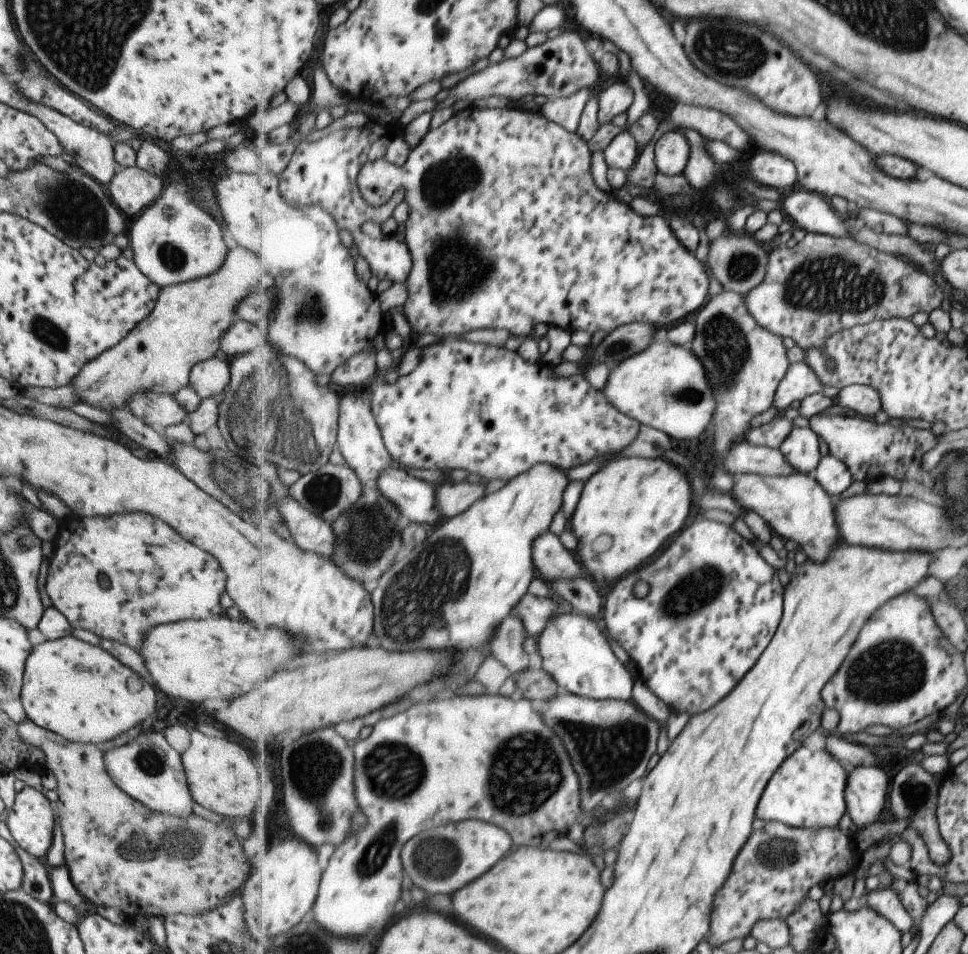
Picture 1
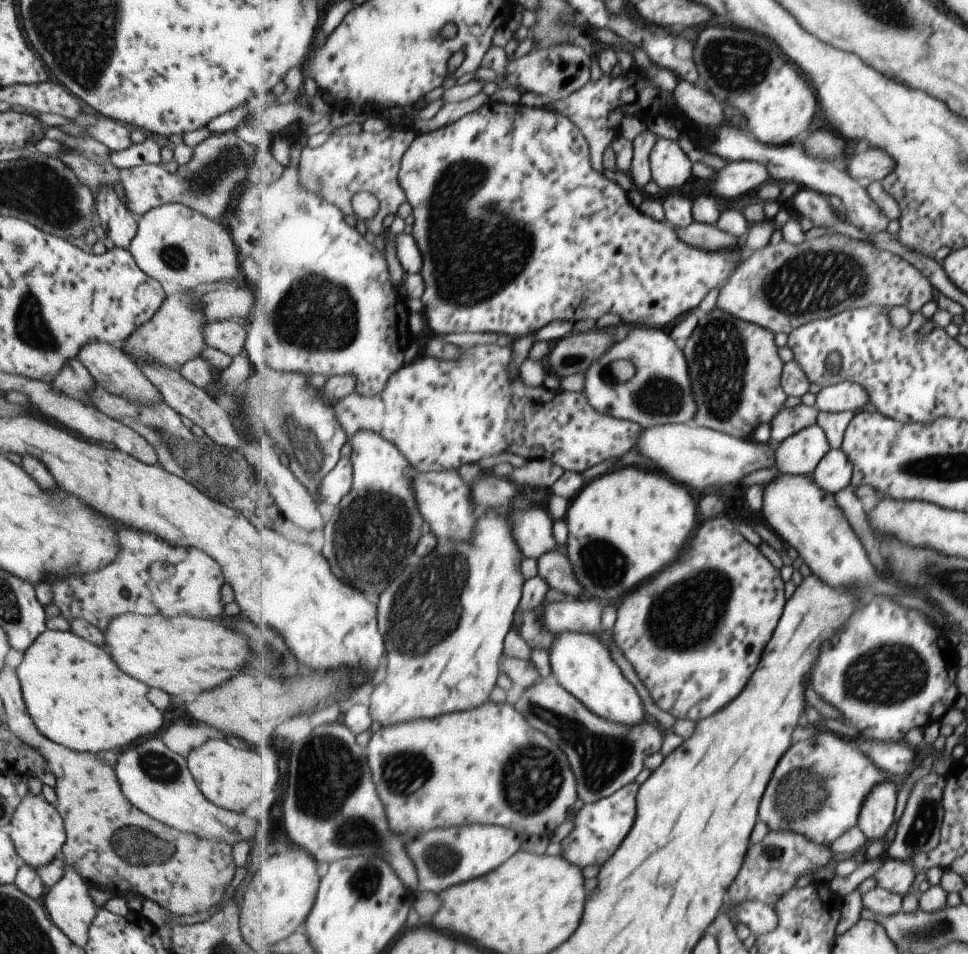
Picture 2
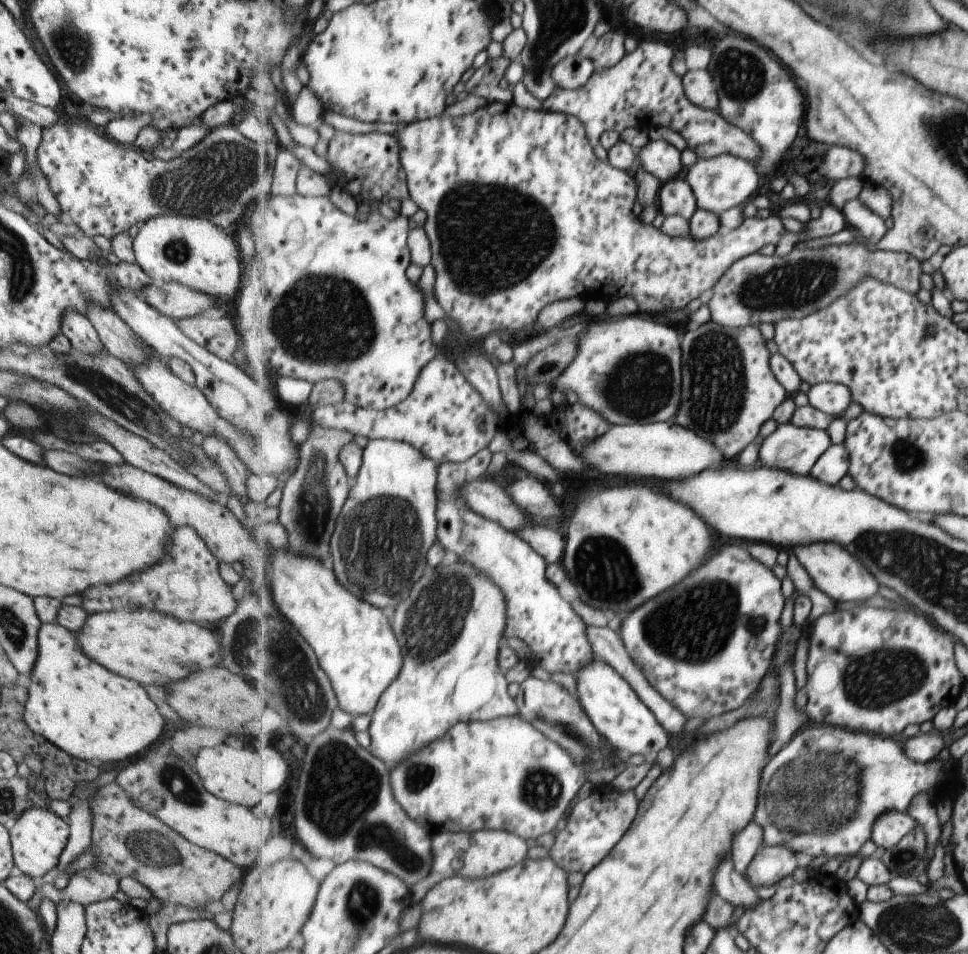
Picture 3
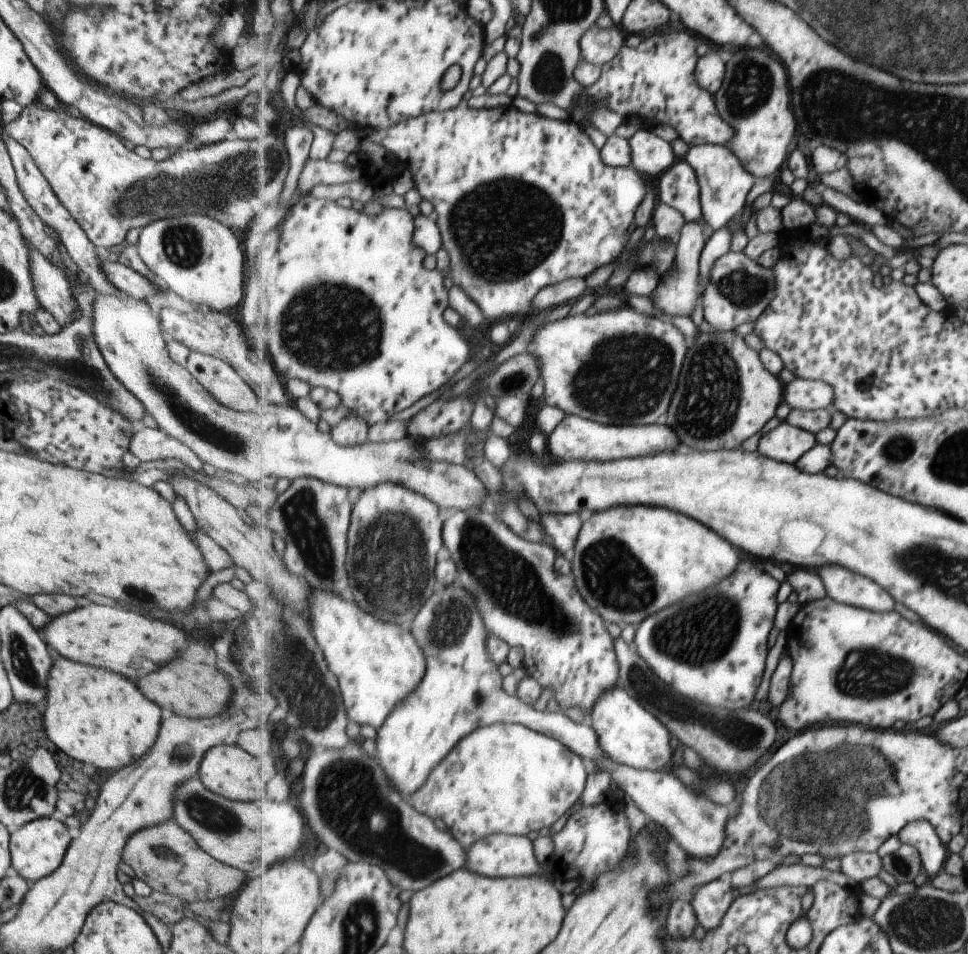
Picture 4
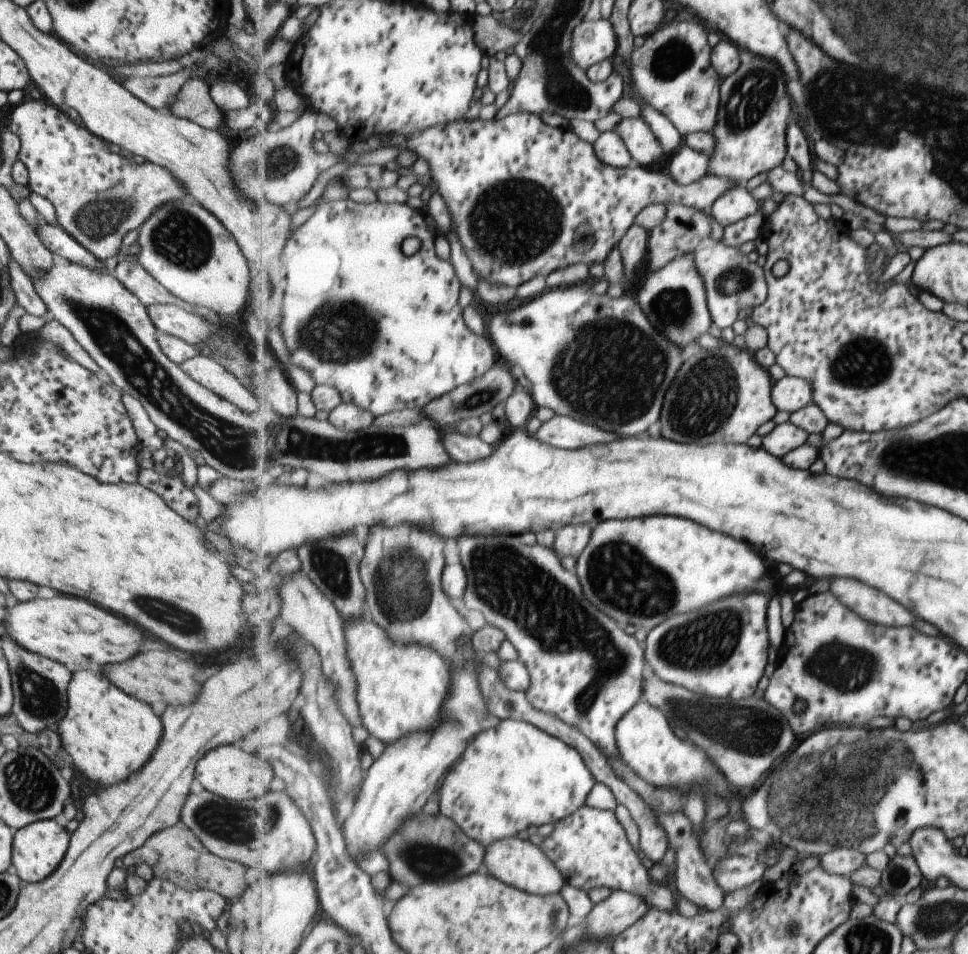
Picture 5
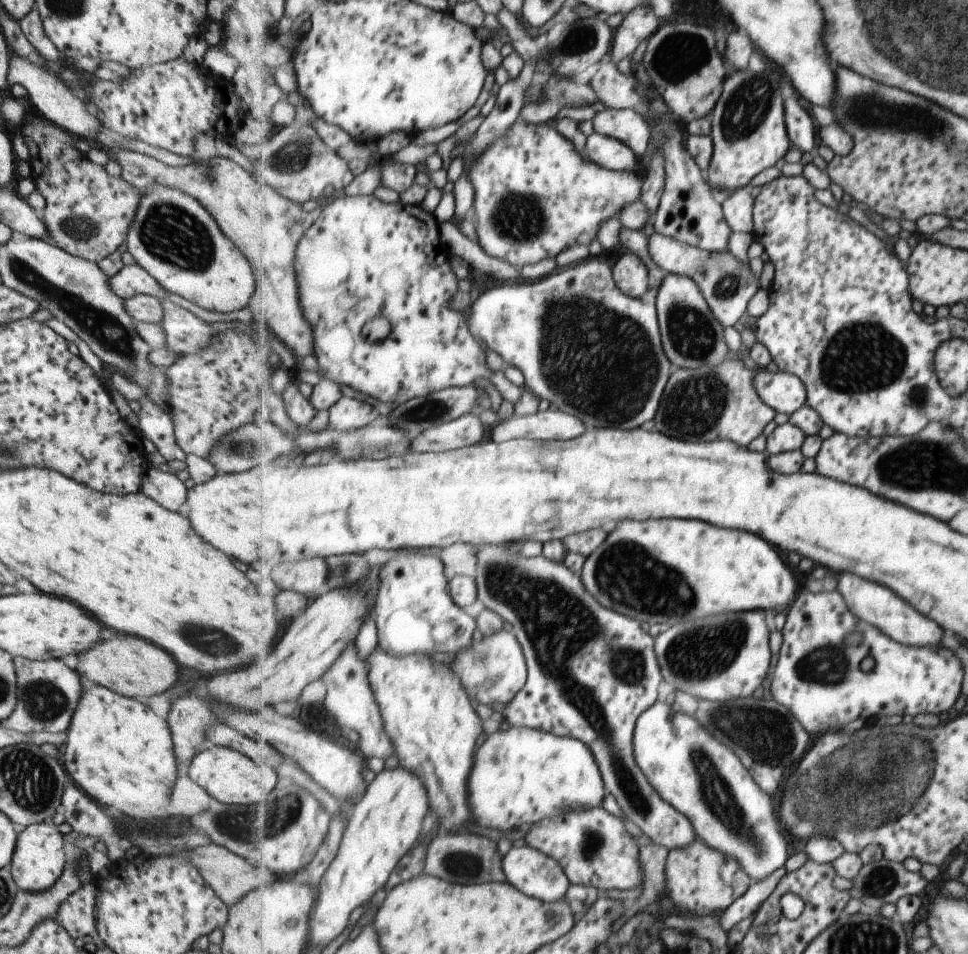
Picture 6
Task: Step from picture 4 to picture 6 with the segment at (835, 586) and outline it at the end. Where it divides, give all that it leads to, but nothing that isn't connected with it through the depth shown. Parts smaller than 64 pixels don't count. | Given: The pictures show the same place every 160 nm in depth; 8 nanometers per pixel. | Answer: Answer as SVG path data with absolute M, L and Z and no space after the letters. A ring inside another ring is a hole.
M841 574L837 588L841 594L845 594L845 602L849 602L849 610L853 610L853 614L857 614L861 620L885 630L885 634L889 634L891 638L897 638L898 643L923 647L927 647L927 644L929 646L941 644L939 640L943 634L941 628L935 622L921 616L921 612L917 612L913 606L909 606L903 598L893 594L889 588L863 580L855 574Z

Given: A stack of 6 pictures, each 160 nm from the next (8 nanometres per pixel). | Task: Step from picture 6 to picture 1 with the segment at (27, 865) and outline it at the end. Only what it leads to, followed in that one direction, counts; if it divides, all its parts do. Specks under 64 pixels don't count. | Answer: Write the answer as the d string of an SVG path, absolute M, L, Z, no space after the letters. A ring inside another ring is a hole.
M24 785L21 790L14 794L11 811L8 812L4 816L7 815L6 825L13 840L15 840L15 844L35 858L43 858L51 844L55 822L53 804L47 801L42 790L36 790L31 786Z

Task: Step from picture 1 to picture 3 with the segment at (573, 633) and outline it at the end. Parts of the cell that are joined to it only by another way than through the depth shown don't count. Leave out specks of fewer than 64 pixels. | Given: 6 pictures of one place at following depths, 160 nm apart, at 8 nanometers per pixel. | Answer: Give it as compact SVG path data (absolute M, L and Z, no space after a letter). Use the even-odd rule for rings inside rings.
M595 656L595 661L584 666L577 676L578 698L585 712L590 716L594 725L601 731L601 734L617 748L621 753L641 754L647 760L655 760L655 756L669 744L669 734L665 727L657 720L653 711L639 698L635 689L611 666L605 659Z

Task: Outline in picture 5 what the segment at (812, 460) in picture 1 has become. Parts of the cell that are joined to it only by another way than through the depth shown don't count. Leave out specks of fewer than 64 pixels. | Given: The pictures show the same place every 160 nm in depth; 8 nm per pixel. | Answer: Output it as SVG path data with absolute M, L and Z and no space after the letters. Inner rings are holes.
M791 421L776 425L774 429L762 437L761 446L773 456L784 458L808 442L809 433Z

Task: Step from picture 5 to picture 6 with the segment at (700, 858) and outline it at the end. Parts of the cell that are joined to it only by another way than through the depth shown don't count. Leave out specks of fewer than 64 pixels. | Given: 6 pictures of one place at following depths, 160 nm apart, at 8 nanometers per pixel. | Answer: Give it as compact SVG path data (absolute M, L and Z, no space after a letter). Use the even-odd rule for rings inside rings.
M485 545L481 546L478 552L478 600L483 604L484 608L495 611L501 618L508 621L512 626L517 638L524 648L524 653L528 662L528 681L525 688L521 690L515 700L509 704L501 719L507 720L509 725L525 727L529 729L546 730L547 732L558 734L562 737L571 737L580 741L591 748L599 763L601 772L604 776L604 783L607 787L608 794L613 794L621 805L626 818L630 819L640 830L647 836L652 838L652 842L659 846L667 847L670 851L673 849L684 849L691 846L697 841L693 823L680 810L677 810L672 804L661 798L658 791L652 783L649 782L644 770L638 765L633 746L633 737L635 736L636 722L639 721L641 714L647 709L651 709L659 698L659 686L663 682L664 674L661 670L660 660L656 652L656 637L651 636L641 628L640 622L631 620L627 616L623 616L620 612L603 606L586 588L582 581L582 575L571 570L564 561L554 561L541 554L536 557L524 557L521 550L516 547L515 551L505 548L505 546Z

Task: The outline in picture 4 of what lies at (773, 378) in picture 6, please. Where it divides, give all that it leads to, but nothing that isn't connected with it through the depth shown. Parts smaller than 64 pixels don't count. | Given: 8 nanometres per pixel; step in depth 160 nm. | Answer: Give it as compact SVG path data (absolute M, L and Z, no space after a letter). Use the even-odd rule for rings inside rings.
M796 377L793 382L785 385L785 390L784 400L793 409L831 410L836 397L835 389L830 384L801 377Z

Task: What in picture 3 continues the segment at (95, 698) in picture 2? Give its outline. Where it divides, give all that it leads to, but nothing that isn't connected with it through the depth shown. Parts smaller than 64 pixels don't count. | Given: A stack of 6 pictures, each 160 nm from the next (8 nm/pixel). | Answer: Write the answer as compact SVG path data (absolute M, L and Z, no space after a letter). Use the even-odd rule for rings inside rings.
M40 623L36 634L37 641L37 654L35 660L33 661L32 669L28 672L29 675L29 686L27 686L27 696L26 701L24 702L24 723L27 725L27 728L48 740L51 744L54 744L59 750L70 754L72 757L78 758L79 760L101 760L101 762L123 762L135 754L141 754L151 742L155 742L161 732L163 732L164 718L161 717L161 714L157 712L157 706L147 698L145 690L133 682L133 680L127 680L127 678L121 678L113 672L109 672L104 666L98 665L97 662L91 660L83 651L82 648L78 645L76 636L69 632L66 628L59 626L57 623L54 624L45 624Z

